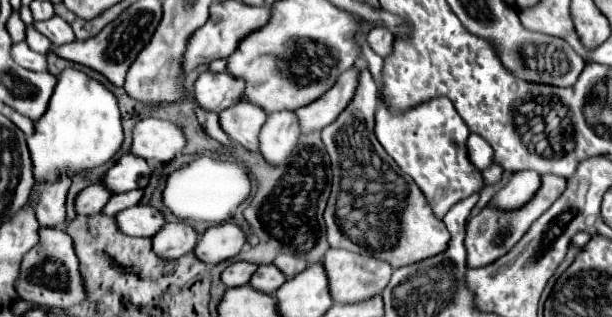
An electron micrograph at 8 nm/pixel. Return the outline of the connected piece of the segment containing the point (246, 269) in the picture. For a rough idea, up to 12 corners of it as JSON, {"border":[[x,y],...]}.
{"border":[[231,263],[221,281],[225,287],[247,285],[253,263]]}

